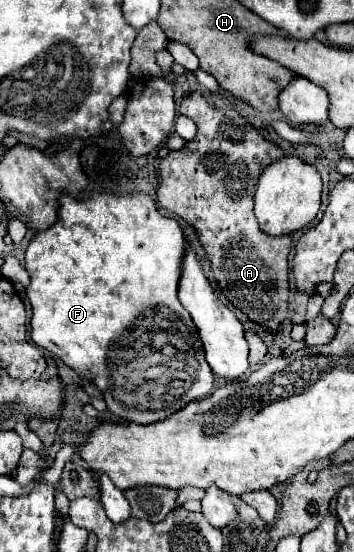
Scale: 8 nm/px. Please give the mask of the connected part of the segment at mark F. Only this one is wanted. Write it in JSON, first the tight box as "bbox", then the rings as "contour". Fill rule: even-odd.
{"bbox":[23,193,213,425],"contour":[[[99,193],[81,201],[63,195],[57,223],[37,233],[27,247],[23,267],[31,277],[27,297],[33,307],[33,343],[57,355],[77,375],[89,377],[101,391],[107,409],[123,421],[141,425],[163,421],[213,389],[213,373],[205,361],[197,327],[177,299],[185,247],[179,223],[161,215],[145,193]],[[127,331],[133,331],[133,339],[121,339]]]}

